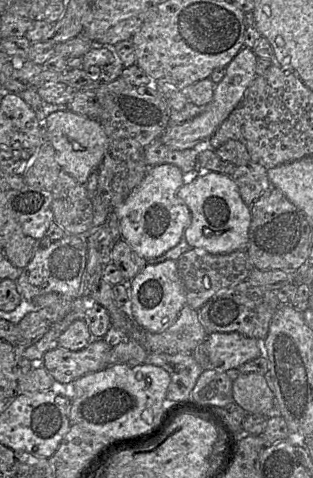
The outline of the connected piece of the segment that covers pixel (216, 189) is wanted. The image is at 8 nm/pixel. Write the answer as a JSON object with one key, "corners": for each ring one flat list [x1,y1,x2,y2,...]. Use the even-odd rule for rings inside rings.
{"corners":[[216,172,200,173,194,181,182,186,179,197,191,211,191,222,183,236,191,248,203,249,210,254,228,254,246,249,251,209,243,201,232,176]]}

